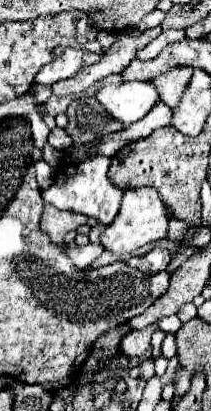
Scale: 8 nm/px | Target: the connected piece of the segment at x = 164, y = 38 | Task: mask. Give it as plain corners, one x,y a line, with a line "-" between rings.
169,29
169,31
163,31
157,39
153,39
147,47
139,49
137,51
137,59
152,60
169,45
169,43
175,43
175,41
181,41
185,39
185,33
183,31
177,31
177,29

